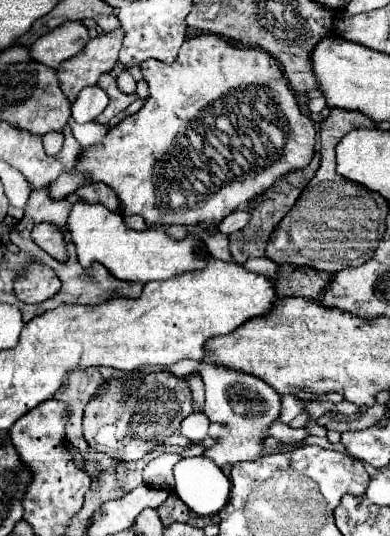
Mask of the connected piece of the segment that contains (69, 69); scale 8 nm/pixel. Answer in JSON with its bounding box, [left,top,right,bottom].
[56,26,122,102]

